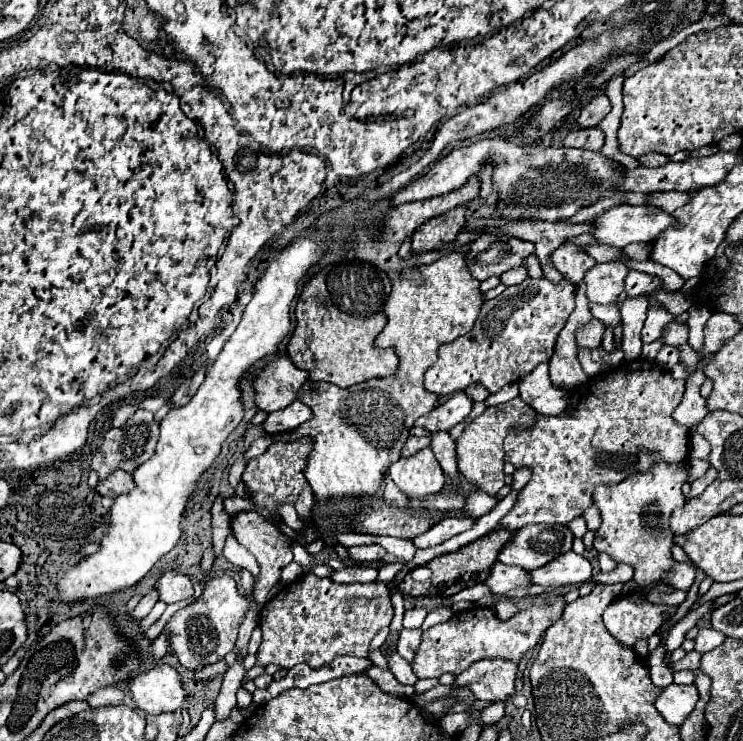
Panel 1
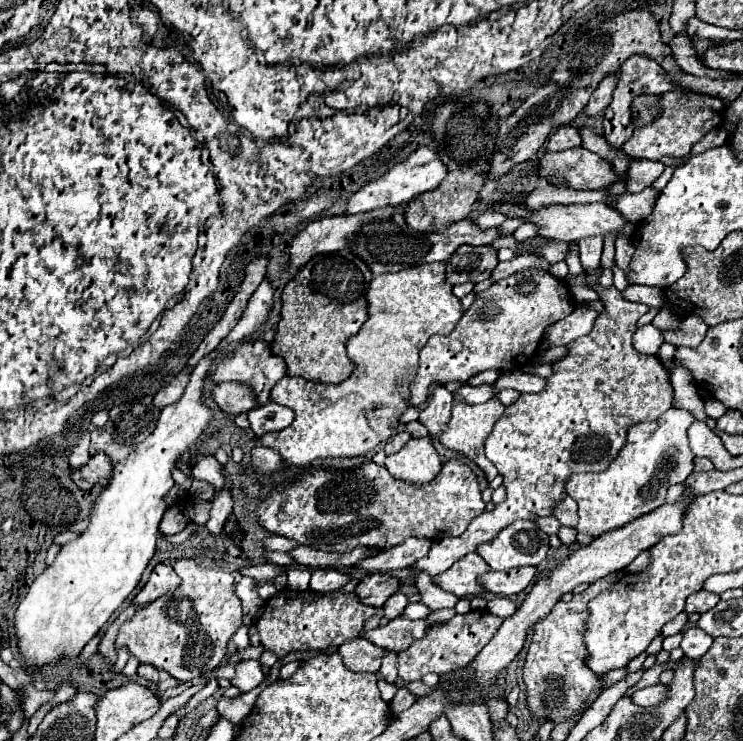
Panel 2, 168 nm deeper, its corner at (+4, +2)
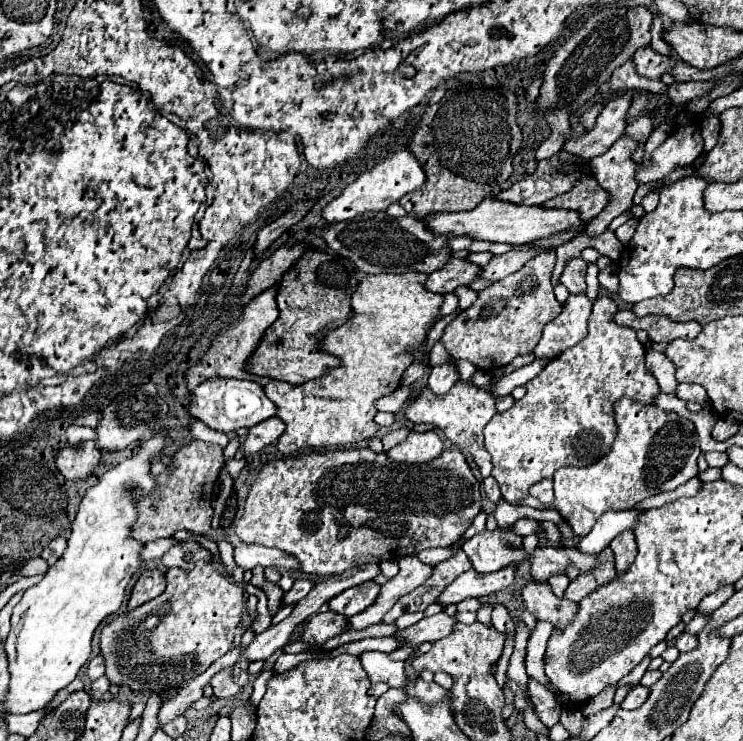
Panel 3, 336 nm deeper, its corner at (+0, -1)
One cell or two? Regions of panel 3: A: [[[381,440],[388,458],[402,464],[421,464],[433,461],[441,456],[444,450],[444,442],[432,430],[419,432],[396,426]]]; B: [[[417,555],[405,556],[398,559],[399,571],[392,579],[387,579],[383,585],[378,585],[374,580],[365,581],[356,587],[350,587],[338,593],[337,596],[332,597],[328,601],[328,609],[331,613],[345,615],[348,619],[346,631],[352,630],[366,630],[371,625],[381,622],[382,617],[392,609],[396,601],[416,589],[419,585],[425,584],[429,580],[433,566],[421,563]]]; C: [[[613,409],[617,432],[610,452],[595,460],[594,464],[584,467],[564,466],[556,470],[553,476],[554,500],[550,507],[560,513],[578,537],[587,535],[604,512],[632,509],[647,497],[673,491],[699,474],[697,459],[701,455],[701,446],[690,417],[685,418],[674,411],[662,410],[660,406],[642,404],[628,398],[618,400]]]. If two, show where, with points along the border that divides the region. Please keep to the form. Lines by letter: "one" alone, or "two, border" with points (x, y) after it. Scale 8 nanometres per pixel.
A: two, border (410, 431), (400, 443), (386, 451)
B: two, border (380, 585), (370, 606), (352, 614), (348, 619)
C: one

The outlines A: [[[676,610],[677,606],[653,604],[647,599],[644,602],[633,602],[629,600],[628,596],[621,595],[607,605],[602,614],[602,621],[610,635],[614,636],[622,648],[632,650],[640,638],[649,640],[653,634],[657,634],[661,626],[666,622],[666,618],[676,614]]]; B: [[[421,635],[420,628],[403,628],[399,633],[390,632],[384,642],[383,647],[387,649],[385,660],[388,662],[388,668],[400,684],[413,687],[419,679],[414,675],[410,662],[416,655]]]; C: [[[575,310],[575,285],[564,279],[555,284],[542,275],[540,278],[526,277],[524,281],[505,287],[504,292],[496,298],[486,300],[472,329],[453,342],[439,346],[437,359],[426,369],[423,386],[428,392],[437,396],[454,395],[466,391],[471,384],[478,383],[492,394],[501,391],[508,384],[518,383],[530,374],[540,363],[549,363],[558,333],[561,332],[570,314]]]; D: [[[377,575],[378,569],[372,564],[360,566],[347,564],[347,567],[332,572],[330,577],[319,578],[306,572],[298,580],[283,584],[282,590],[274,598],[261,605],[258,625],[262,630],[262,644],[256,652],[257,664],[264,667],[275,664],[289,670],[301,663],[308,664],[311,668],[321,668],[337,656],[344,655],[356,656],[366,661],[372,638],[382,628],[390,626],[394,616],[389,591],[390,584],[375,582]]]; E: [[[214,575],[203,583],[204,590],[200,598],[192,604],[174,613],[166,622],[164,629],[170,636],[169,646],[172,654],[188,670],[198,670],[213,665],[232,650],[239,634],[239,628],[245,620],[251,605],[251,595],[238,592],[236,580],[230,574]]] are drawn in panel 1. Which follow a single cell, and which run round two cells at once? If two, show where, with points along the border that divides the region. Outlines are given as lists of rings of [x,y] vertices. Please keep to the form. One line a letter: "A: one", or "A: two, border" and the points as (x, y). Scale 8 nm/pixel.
A: one
B: two, border (399, 633), (396, 650), (409, 662)
C: one
D: two, border (329, 579), (338, 583), (374, 581)
E: one

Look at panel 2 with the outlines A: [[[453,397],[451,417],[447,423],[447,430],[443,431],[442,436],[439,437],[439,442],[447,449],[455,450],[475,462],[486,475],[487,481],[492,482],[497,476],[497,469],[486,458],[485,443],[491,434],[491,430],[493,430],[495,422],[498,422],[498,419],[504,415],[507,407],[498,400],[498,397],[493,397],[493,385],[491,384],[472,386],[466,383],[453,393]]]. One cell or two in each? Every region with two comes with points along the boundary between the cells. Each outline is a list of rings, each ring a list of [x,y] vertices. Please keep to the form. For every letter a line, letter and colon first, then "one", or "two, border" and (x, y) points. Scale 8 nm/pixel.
A: two, border (492, 397), (476, 404), (466, 403), (458, 397), (454, 398)

